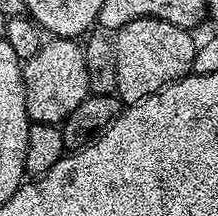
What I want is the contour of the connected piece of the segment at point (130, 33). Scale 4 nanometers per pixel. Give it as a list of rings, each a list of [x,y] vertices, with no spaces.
[[[139,18],[130,24],[126,24],[120,30],[115,31],[116,59],[118,60],[118,84],[116,85],[116,97],[121,103],[131,104],[140,102],[146,96],[157,94],[163,86],[187,78],[192,73],[194,64],[194,52],[196,51],[197,39],[192,39],[189,31],[178,28],[174,24],[166,24],[166,20],[157,18]]]

